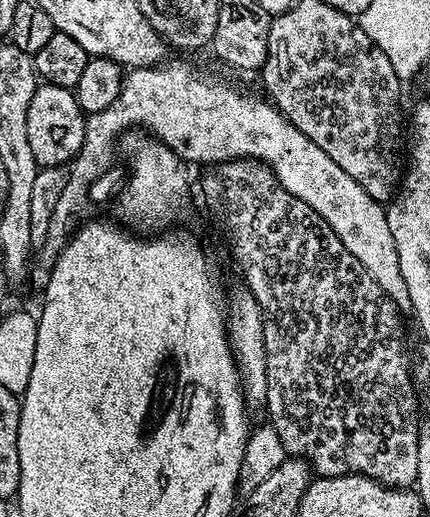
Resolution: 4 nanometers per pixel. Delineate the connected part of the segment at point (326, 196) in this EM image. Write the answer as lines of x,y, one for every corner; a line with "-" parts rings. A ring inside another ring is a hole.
161,63
159,65
142,65
132,67
125,72
124,82
118,91
118,99
106,107
106,111
87,114
84,123
84,142
78,151
78,155
73,157
67,166
68,178
66,187
62,187
62,196
58,199
58,204
54,206
54,215
50,215
50,227
46,231
46,239
38,246
38,257
45,267
51,267
56,264
56,257
68,244
68,238
80,228
82,222
89,216
88,204
91,203
92,184
107,171
112,165
112,144
117,144
118,139
123,138
129,131
139,127
147,131
151,136
159,139
170,151
174,151
185,163
200,165
199,167
211,167
220,165
223,161
235,161
237,159
251,159
261,161
272,170
272,173
278,179
278,183
290,195
302,199
315,211
342,239
346,251
366,267
370,279
382,287
382,291
395,303
396,308
401,311
408,311
412,308
410,291
406,291
406,279
402,279
400,268
398,267
398,247
394,247
394,235
390,235
390,223
385,206
376,201
318,143
306,139
294,123
290,123
286,118
276,110
275,105
267,100
259,101
256,97
251,97
248,93
239,93
232,85
227,85
224,81
211,81
208,77
199,77
192,73
188,65
168,65

